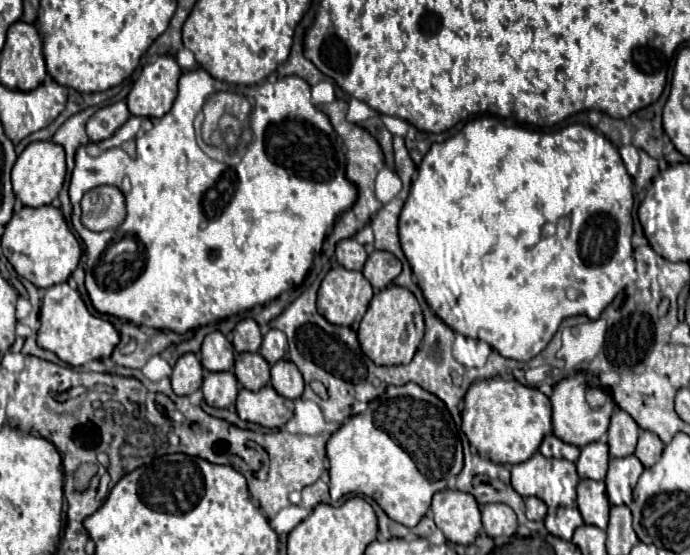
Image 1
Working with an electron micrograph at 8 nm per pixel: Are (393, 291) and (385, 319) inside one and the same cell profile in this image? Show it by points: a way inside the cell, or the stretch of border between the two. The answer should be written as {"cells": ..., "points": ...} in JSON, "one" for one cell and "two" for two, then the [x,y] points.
{"cells":"one","points":[[389,311],[386,321]]}

